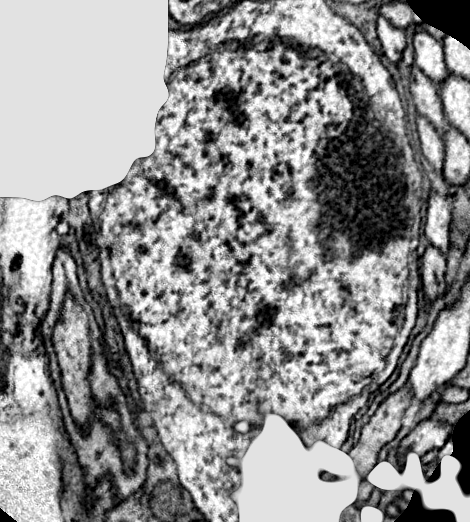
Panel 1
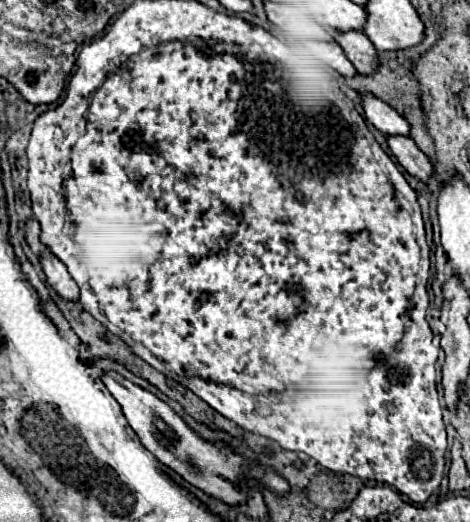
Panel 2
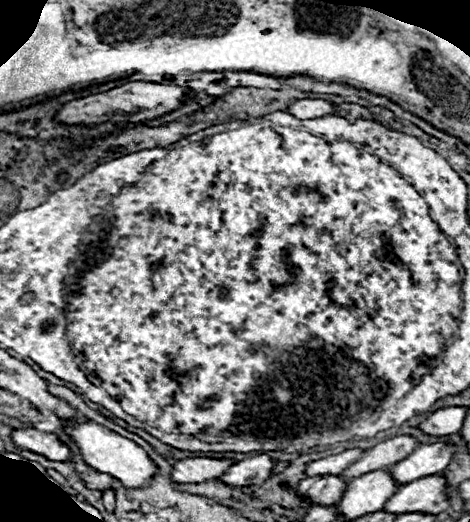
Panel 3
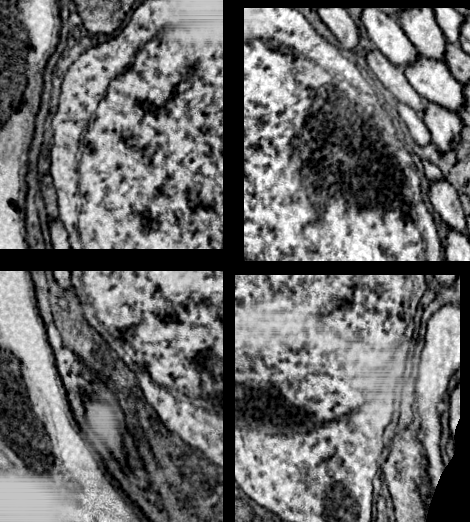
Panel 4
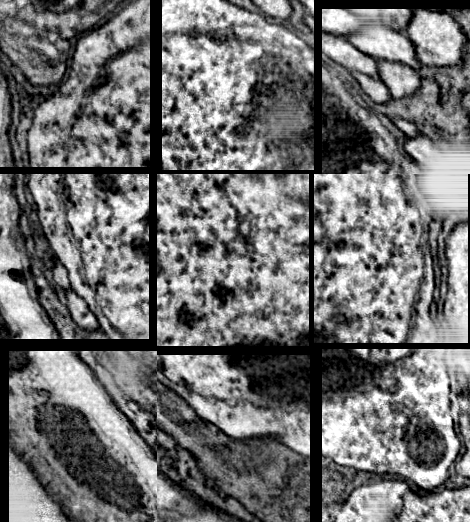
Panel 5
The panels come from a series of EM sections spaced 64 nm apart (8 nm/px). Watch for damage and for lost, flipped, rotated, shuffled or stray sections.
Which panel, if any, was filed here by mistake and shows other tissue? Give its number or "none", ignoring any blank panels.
none

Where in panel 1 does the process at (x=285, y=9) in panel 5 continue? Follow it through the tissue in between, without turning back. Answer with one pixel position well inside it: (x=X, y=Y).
(x=393, y=41)

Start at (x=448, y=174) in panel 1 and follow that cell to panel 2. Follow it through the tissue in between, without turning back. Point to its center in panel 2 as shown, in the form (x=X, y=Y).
(x=359, y=51)

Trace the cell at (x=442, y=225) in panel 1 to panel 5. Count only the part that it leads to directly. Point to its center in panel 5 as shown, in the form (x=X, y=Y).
(x=422, y=150)

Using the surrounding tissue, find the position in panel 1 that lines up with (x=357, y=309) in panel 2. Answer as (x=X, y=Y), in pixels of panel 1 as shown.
(x=302, y=374)

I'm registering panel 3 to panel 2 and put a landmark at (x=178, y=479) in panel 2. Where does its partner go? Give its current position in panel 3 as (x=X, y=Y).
(x=92, y=87)

